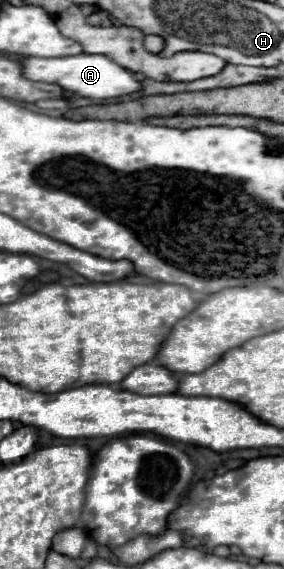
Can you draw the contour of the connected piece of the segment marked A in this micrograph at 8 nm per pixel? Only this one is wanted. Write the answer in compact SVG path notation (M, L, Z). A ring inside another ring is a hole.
M78 54L68 58L24 58L22 66L26 68L26 76L30 76L30 80L52 84L56 82L68 94L78 94L94 100L112 100L142 90L142 80L132 70L122 68L120 64L102 54Z

